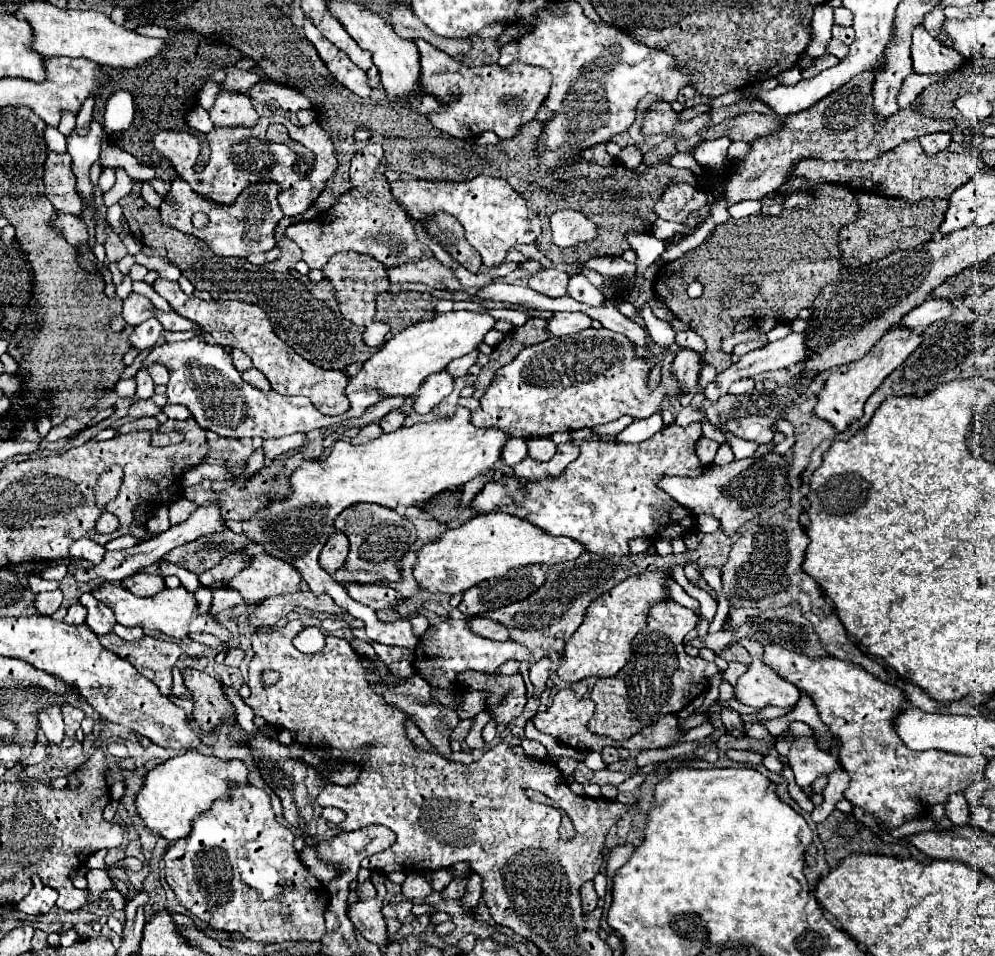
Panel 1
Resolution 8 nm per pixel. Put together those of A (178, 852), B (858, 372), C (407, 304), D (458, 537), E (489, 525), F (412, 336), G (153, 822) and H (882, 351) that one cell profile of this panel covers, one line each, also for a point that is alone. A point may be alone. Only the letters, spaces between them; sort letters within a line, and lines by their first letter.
A
B H
C
D E
F
G

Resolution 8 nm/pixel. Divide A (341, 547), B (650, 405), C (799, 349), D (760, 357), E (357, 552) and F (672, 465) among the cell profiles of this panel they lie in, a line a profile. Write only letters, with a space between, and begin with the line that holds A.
A
B
C D
E
F

